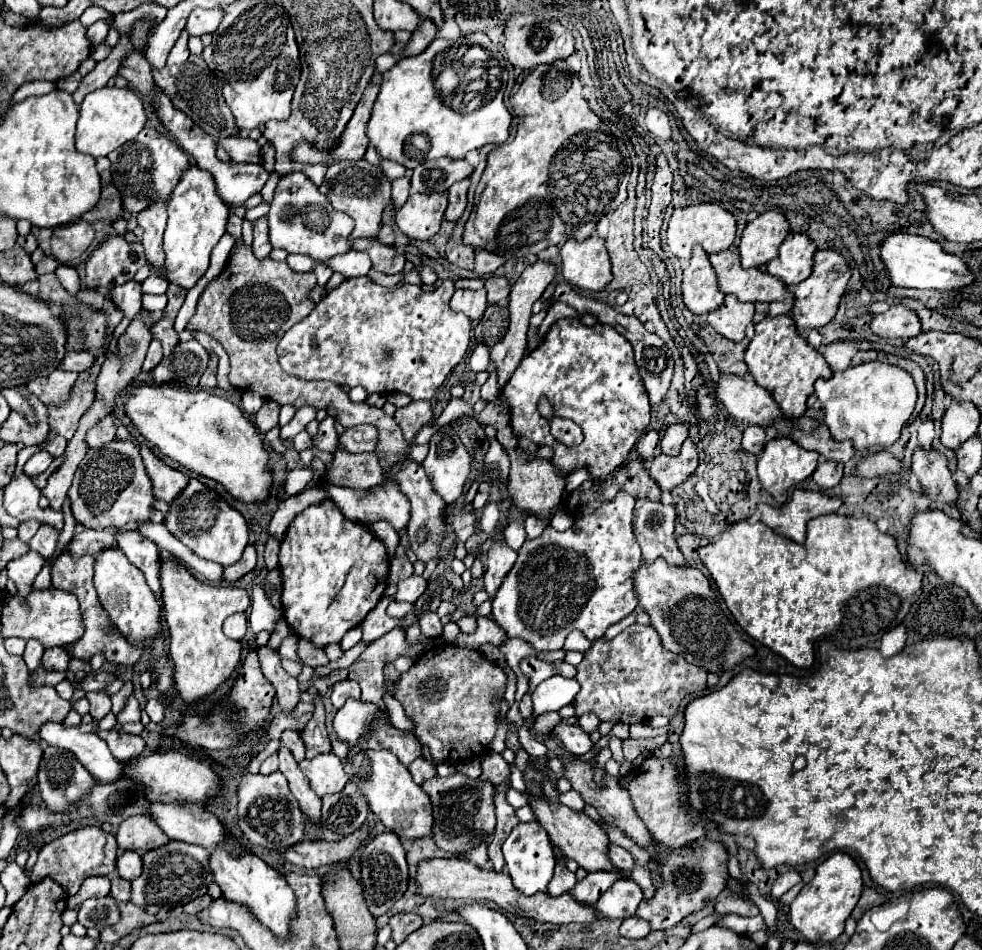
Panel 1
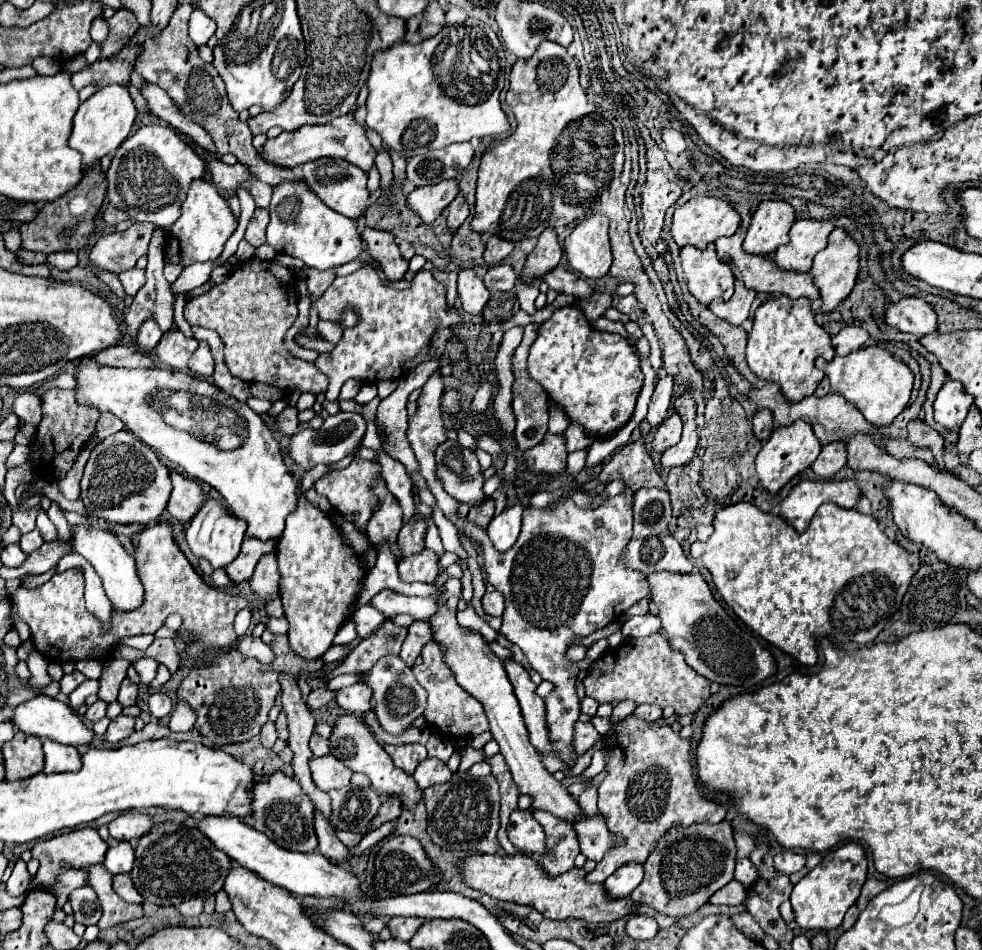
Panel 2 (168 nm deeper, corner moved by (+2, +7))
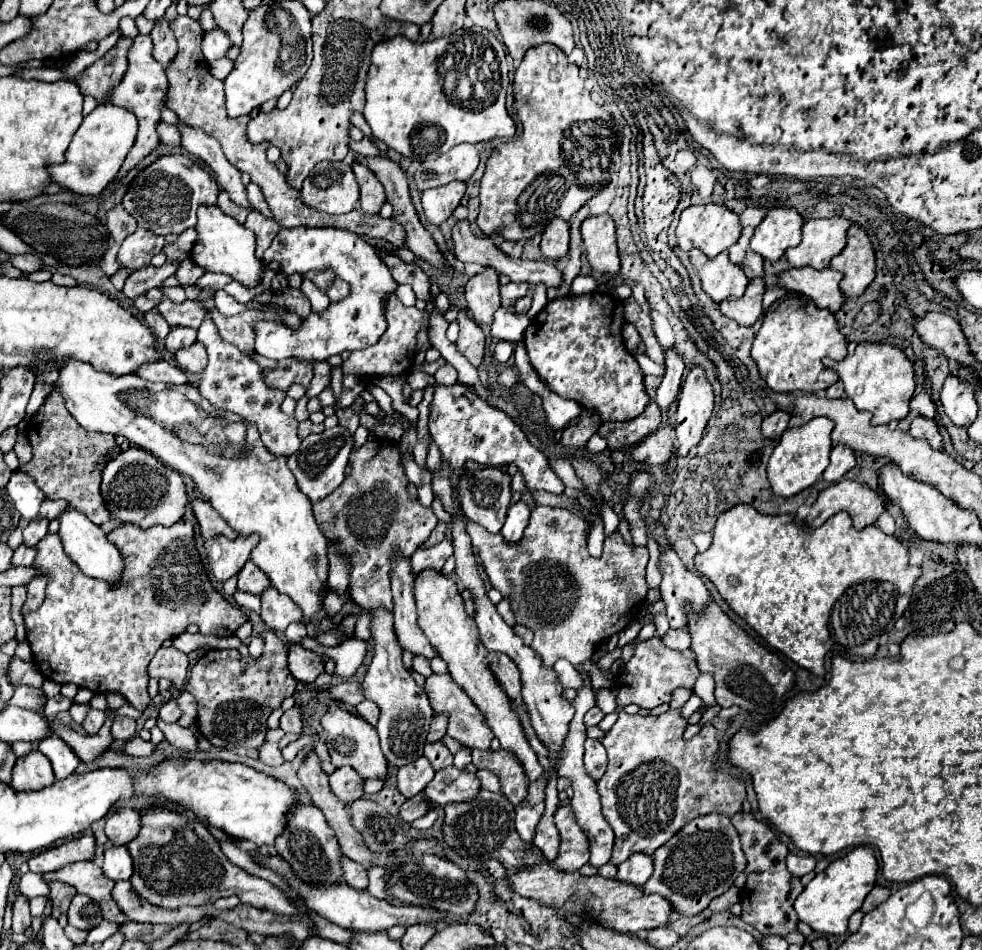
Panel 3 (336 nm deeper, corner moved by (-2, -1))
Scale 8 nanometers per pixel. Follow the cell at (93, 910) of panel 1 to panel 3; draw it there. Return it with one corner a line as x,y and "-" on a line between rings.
77,894
73,898
67,916
69,916
69,924
75,928
81,928
81,930
91,930
103,922
99,904
83,894

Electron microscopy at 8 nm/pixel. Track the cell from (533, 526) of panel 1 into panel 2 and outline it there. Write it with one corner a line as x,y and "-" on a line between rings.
587,448
571,452
569,460
567,460
567,474
581,472
581,468
585,468
585,460
587,460

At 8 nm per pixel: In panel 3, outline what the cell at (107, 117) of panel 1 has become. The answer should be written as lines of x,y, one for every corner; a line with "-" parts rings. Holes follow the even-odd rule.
99,104
91,114
83,118
81,126
77,128
65,152
65,164
57,164
49,170
53,182
61,184
63,188
75,194
99,196
105,190
105,186
117,176
127,152
135,142
135,134
137,134
137,120
133,112
113,104
-
83,166
91,168
89,176
83,176

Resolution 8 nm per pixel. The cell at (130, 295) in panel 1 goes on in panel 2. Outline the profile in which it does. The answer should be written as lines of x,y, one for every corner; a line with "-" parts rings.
131,268
127,272
121,272
119,274
119,280
125,288
125,292
129,296
135,296
139,292
139,288
143,286
143,280
145,280
145,270
139,270
139,268

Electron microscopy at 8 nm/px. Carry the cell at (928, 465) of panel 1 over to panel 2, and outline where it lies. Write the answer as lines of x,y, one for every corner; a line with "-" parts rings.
911,420
907,424
907,430
909,430
909,440
917,446
927,446
933,452
939,468
943,468
943,436
923,420

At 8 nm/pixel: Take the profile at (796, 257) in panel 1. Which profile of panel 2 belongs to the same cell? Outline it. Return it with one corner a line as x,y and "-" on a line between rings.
795,220
791,226
791,240
785,246
779,246
775,252
775,262
783,270
807,272
813,264
813,258
819,250
827,246
827,236
835,226
821,220

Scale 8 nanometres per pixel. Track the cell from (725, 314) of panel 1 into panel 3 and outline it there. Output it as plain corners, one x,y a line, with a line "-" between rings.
751,280
745,294
739,300
723,300
719,304
721,314
735,320
739,326
753,326
761,316
761,298
765,292
763,280

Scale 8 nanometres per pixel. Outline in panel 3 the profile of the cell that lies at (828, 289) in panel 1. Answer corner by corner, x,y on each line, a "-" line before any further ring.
853,224
847,230
847,246
831,258
829,268
843,274
839,288
845,298
857,298
865,292
875,278
875,252
861,226

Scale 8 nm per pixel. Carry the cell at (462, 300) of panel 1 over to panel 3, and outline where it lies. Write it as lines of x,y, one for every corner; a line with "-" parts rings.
487,268
485,272
469,278
465,284
465,300
471,318
477,324
491,324
495,310
501,306
499,302
499,282
497,272

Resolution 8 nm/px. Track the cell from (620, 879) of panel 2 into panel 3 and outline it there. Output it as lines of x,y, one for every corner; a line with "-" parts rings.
641,852
627,858
619,870
617,870
617,876
615,880
619,882
627,882
627,884
633,884
633,886
643,886
649,876
653,874
653,858
651,856
643,856

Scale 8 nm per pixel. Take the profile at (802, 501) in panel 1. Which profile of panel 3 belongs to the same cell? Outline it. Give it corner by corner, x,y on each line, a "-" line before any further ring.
841,480
819,492
809,516
805,518
805,524
809,528
817,528
839,510
845,510
851,516
853,526
859,530
875,524
877,516
885,510
885,498
873,492
867,484

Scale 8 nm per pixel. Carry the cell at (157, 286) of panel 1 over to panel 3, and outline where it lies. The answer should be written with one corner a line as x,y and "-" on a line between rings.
185,258
185,260
179,264
177,272
175,272
175,278
179,280
179,286
191,286
191,284
195,284
201,276
203,276
203,270
201,270
197,264
193,266
189,258

